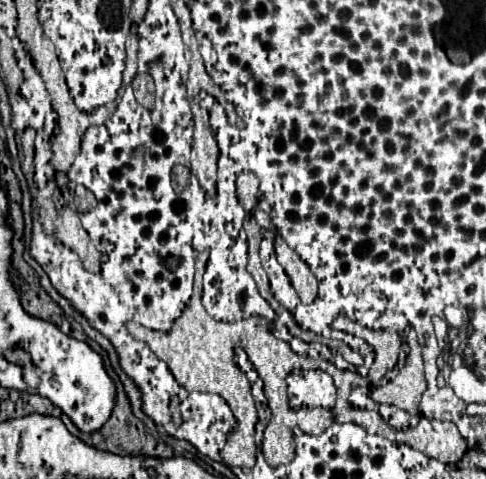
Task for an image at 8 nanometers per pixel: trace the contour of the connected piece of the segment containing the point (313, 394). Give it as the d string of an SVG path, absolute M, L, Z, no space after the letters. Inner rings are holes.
M311 370L311 376L295 377L290 374L286 382L290 406L294 410L318 407L327 408L329 412L331 410L341 412L349 404L348 394L340 389L337 392L332 378L321 370Z

